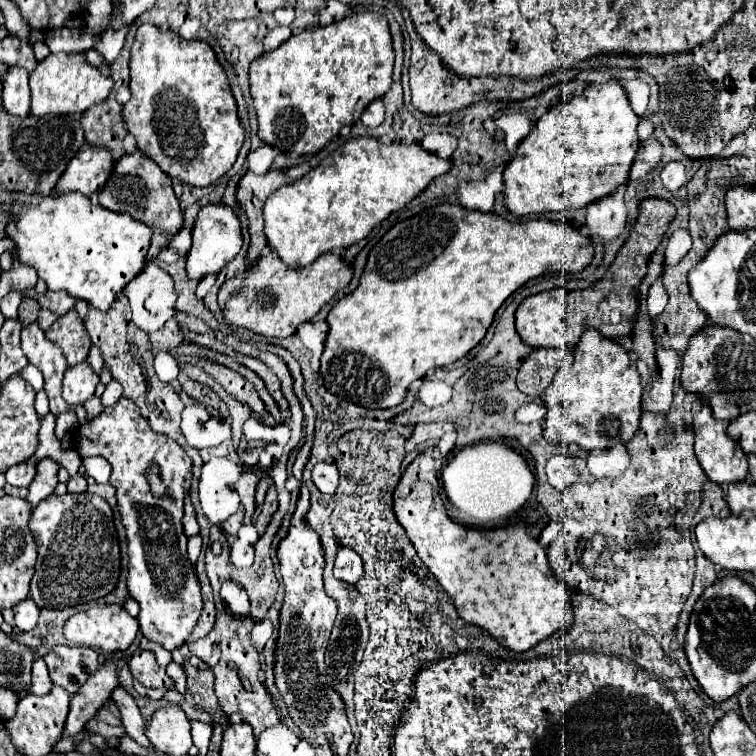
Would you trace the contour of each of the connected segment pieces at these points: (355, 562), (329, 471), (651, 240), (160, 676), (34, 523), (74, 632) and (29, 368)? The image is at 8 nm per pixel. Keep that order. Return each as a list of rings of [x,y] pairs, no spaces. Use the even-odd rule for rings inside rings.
[[[346,545],[338,547],[336,553],[336,565],[334,565],[334,577],[346,581],[346,583],[356,583],[362,573],[362,559],[354,549],[348,549]]]
[[[318,463],[312,469],[312,483],[316,485],[316,489],[324,495],[332,495],[336,491],[336,483],[338,483],[338,469],[334,463]]]
[[[644,199],[640,203],[640,215],[632,227],[632,233],[630,233],[630,239],[624,243],[624,247],[620,249],[614,265],[608,269],[606,277],[598,283],[594,283],[590,289],[584,289],[584,291],[564,291],[562,287],[558,289],[552,289],[552,291],[542,291],[538,295],[532,295],[532,297],[526,297],[520,307],[516,309],[516,331],[518,335],[522,337],[524,343],[532,345],[532,347],[558,347],[558,349],[568,349],[572,351],[580,339],[580,335],[588,329],[588,327],[594,327],[598,329],[604,337],[608,339],[618,339],[618,337],[624,337],[632,331],[634,327],[634,317],[638,313],[638,287],[642,283],[642,279],[646,277],[646,265],[652,257],[652,253],[656,251],[656,247],[660,245],[670,221],[674,219],[676,215],[676,209],[670,201],[664,201],[664,199]],[[622,315],[628,315],[630,319],[600,319],[600,317],[622,317]]]
[[[138,649],[132,659],[130,659],[130,671],[134,675],[136,681],[140,681],[146,687],[164,687],[164,689],[172,689],[174,683],[172,679],[166,675],[166,671],[156,663],[154,659],[154,651],[148,649]]]
[[[90,493],[50,495],[34,507],[30,529],[38,543],[30,597],[40,609],[66,609],[96,601],[114,591],[120,577],[120,541],[114,529],[112,507],[102,497]]]
[[[96,605],[88,611],[72,615],[64,625],[64,635],[68,639],[68,645],[76,647],[96,647],[102,651],[126,651],[136,633],[138,633],[138,619],[130,617],[124,607],[120,605]]]
[[[28,364],[20,371],[20,375],[25,379],[36,391],[40,391],[44,387],[44,379],[40,369],[36,365]]]

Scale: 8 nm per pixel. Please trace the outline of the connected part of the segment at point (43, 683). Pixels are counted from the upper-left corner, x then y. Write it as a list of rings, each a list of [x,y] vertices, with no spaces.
[[[36,659],[34,663],[34,671],[32,671],[32,685],[28,689],[28,693],[36,693],[36,695],[46,695],[52,689],[52,679],[48,677],[48,667],[42,659]]]

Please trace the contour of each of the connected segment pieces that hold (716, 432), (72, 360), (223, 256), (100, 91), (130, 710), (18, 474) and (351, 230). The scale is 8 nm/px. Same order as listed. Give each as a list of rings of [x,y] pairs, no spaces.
[[[702,407],[702,411],[694,419],[694,433],[696,433],[694,451],[696,451],[698,463],[704,469],[706,477],[718,485],[742,483],[748,477],[746,455],[740,447],[736,447],[736,443],[732,443],[732,439],[728,439],[726,427],[728,427],[728,423],[720,423],[718,419],[712,419],[712,411],[708,411],[708,407]]]
[[[76,309],[58,317],[58,321],[50,329],[46,329],[46,337],[64,351],[70,367],[84,363],[92,345]]]
[[[210,203],[210,205],[204,205],[196,217],[196,225],[194,225],[194,231],[192,231],[192,237],[194,237],[194,243],[192,243],[192,249],[188,253],[188,263],[186,263],[186,269],[188,269],[188,275],[192,279],[202,279],[206,277],[208,273],[220,273],[222,267],[232,261],[240,247],[242,247],[242,233],[240,233],[240,221],[236,217],[236,213],[232,211],[232,207],[224,205],[224,203]]]
[[[50,53],[30,73],[30,91],[32,91],[30,113],[36,115],[36,117],[80,113],[80,111],[86,111],[88,107],[104,101],[110,95],[112,87],[114,87],[112,77],[106,71],[92,67],[82,53],[80,55]]]
[[[118,685],[118,687],[112,691],[110,699],[118,705],[118,709],[120,709],[120,713],[122,713],[122,725],[124,725],[128,737],[132,737],[132,739],[134,739],[136,743],[140,743],[140,745],[150,745],[150,741],[148,741],[148,737],[146,737],[146,721],[142,719],[134,697],[132,697],[122,685]]]
[[[34,461],[10,467],[6,471],[6,481],[14,487],[28,487],[34,477],[36,477],[36,463]]]
[[[356,137],[338,147],[328,159],[324,159],[316,169],[306,173],[302,179],[280,187],[274,191],[264,205],[264,221],[266,221],[266,237],[268,245],[280,255],[280,259],[288,267],[306,267],[314,263],[322,253],[332,249],[350,247],[380,225],[390,213],[404,209],[416,195],[420,195],[428,183],[452,169],[452,161],[444,161],[442,157],[426,151],[420,143],[404,145],[390,143],[384,145],[374,137]]]

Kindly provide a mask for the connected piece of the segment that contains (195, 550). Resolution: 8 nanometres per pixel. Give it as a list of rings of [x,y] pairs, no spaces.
[[[200,535],[188,539],[188,561],[190,561],[190,563],[196,563],[196,559],[198,559],[198,555],[200,555],[200,547],[202,547]]]

